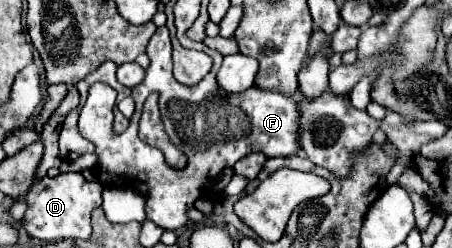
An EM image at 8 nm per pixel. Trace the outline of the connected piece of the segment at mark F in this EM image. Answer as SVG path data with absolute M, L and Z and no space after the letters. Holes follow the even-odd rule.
M166 26L158 27L147 46L151 66L147 68L143 82L131 92L135 100L135 114L131 116L129 128L121 134L113 132L115 92L107 84L93 84L89 88L87 100L79 113L78 129L81 136L95 144L95 170L99 182L105 186L127 186L139 190L145 196L147 218L165 230L179 230L187 226L187 212L201 198L199 188L205 186L209 180L215 180L223 168L231 168L239 158L251 152L263 152L267 158L293 156L301 150L297 136L299 108L295 106L295 100L291 96L261 90L255 86L251 88L251 92L243 94L225 94L217 90L217 60L221 60L223 56L211 48L203 48L203 52L213 58L211 72L195 86L179 84L171 72L173 60L169 31ZM149 92L159 92L159 108L165 122L165 132L169 134L173 144L181 148L189 158L183 170L169 168L165 156L157 148L151 148L139 140L139 120Z

